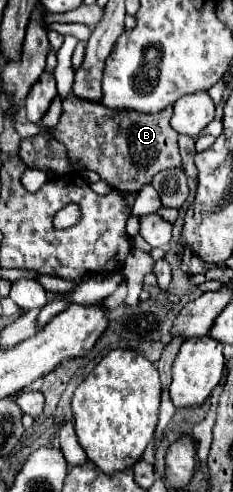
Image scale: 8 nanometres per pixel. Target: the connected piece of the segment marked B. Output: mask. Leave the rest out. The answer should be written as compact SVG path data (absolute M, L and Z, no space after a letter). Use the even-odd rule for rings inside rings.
M69 95L63 101L63 113L57 127L51 131L51 137L67 147L73 163L95 171L113 189L121 193L139 193L143 185L151 183L155 173L181 165L177 133L169 125L171 111L173 109L169 107L157 115L133 111L121 113Z

